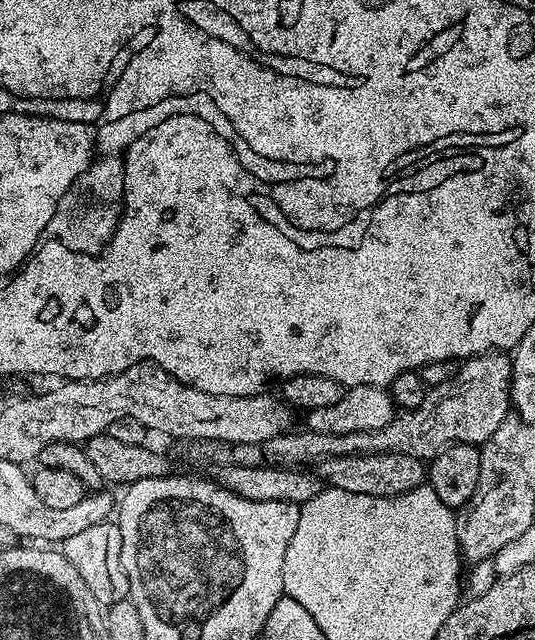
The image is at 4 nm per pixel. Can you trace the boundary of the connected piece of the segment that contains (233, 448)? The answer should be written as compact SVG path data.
M487 353L485 355L478 355L474 359L467 359L455 370L454 375L448 381L444 381L440 385L429 388L424 397L424 401L420 401L420 405L416 405L416 409L411 411L399 410L395 414L392 421L388 421L388 425L384 425L384 429L376 429L375 431L365 431L364 433L316 433L315 431L308 431L305 429L292 429L287 433L272 437L268 442L264 444L260 443L218 443L215 439L200 439L189 444L190 447L190 459L194 463L212 463L211 465L226 464L228 466L262 466L267 465L271 467L288 467L288 468L305 468L306 463L311 465L317 464L324 459L331 459L332 457L348 457L349 455L377 455L380 451L391 451L392 453L404 453L408 457L416 457L423 461L431 461L441 453L443 449L451 446L453 443L473 443L481 445L486 443L492 437L492 433L496 433L496 429L500 429L500 425L511 414L512 404L510 401L510 382L512 381L512 369L514 368L511 356L506 353Z

